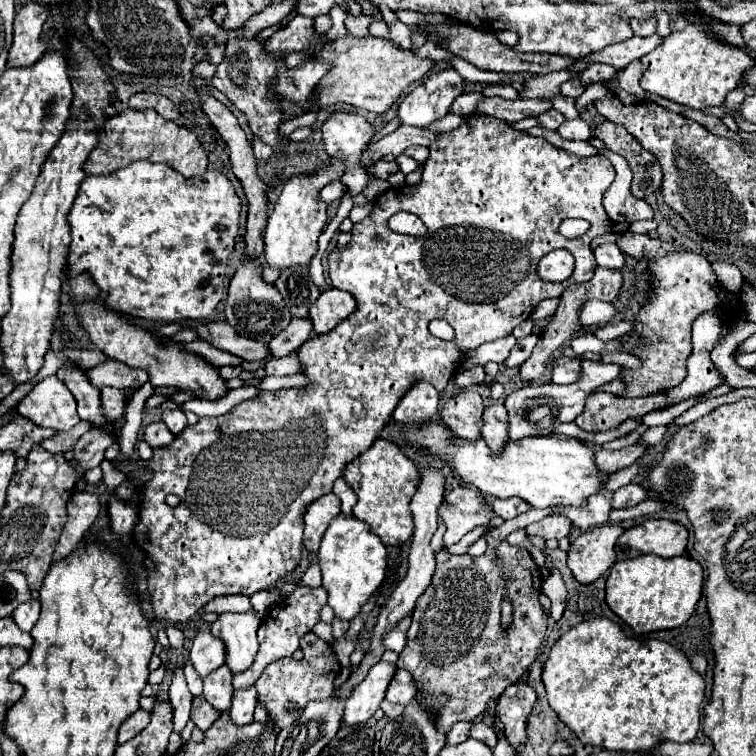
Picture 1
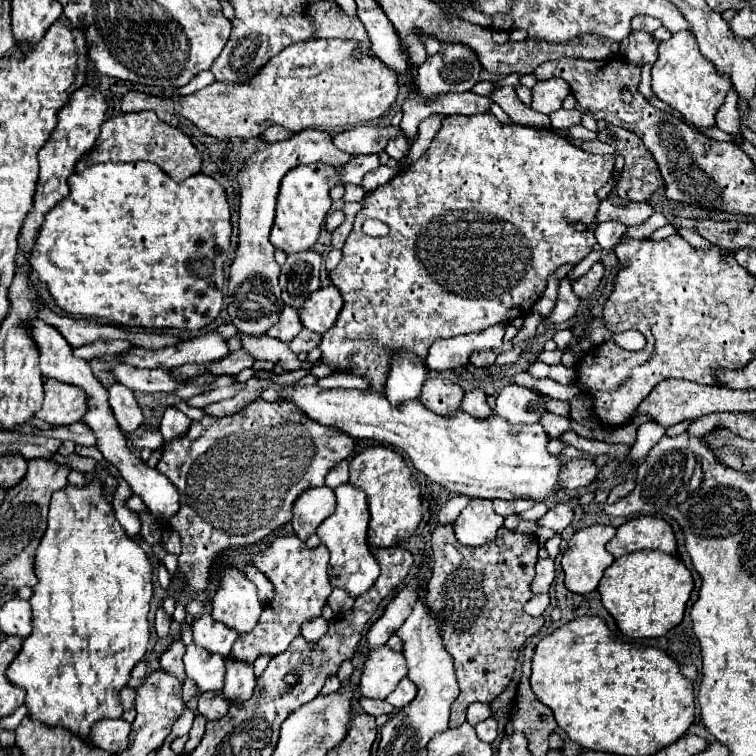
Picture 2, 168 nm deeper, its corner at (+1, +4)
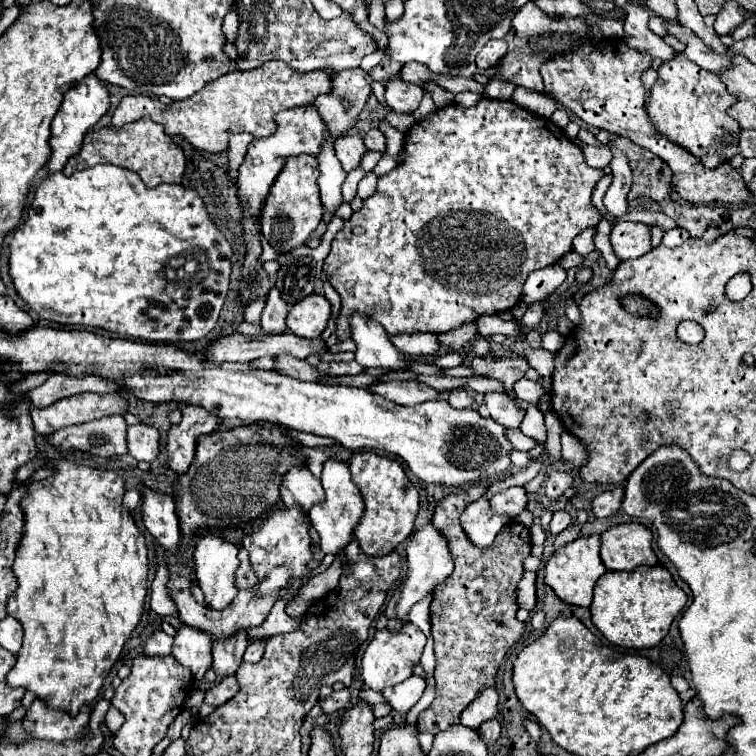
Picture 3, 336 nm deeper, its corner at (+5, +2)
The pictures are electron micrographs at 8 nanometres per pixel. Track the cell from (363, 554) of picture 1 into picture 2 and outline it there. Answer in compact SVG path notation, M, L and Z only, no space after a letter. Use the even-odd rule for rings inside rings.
M345 483L335 489L337 495L337 509L331 517L327 517L319 529L317 535L321 539L321 545L325 545L331 553L329 561L329 581L333 587L339 587L347 591L353 599L363 595L371 589L375 579L381 575L381 567L377 559L371 553L369 541L367 541L367 525L369 525L369 509L365 501L365 493L357 487Z

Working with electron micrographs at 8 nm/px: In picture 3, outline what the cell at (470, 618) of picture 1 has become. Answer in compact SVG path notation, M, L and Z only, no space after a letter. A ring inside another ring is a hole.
M487 481L471 485L471 489L451 491L435 507L433 523L449 539L449 549L453 553L455 569L443 585L433 593L431 601L431 633L435 639L435 699L417 717L419 731L439 733L455 723L459 723L461 711L477 697L479 689L485 685L495 685L495 673L505 653L523 635L525 623L517 621L517 601L515 589L523 577L523 559L531 551L531 535L525 525L505 525L495 537L493 545L479 549L467 541L459 525L459 515L467 503L477 501L489 489Z

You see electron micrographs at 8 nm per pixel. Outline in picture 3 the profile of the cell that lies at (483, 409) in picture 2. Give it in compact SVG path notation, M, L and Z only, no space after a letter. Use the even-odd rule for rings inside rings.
M453 389L453 391L449 391L449 405L451 407L455 407L455 409L465 409L465 407L471 407L471 403L473 403L473 397L465 391L465 389Z

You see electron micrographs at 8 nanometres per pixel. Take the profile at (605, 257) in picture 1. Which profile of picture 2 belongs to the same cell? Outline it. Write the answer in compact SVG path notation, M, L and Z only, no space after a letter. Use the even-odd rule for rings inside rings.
M615 221L599 223L595 229L595 239L603 251L611 251L625 231L627 231L627 227L623 223L615 223Z

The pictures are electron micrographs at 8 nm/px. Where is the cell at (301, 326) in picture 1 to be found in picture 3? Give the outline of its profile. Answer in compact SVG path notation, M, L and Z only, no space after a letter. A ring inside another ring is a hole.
M273 287L269 291L269 299L267 299L267 305L261 313L261 327L267 331L267 333L283 333L287 331L285 327L285 317L289 313L289 307L287 303L281 299L279 291Z

